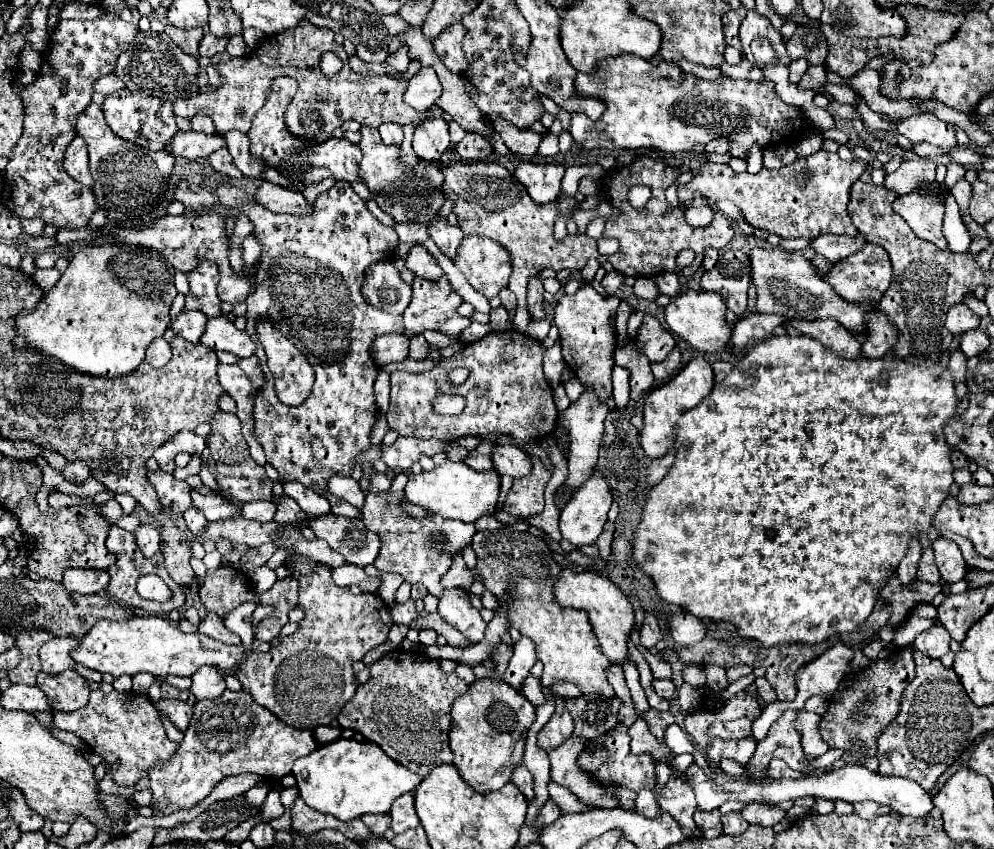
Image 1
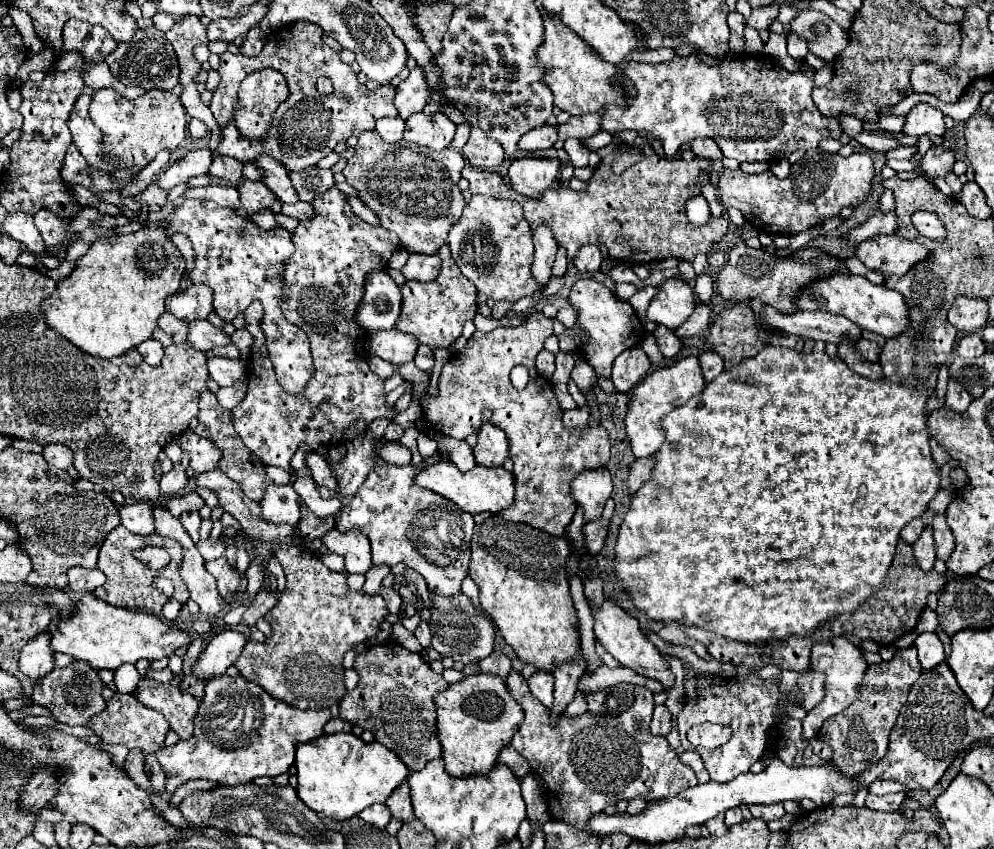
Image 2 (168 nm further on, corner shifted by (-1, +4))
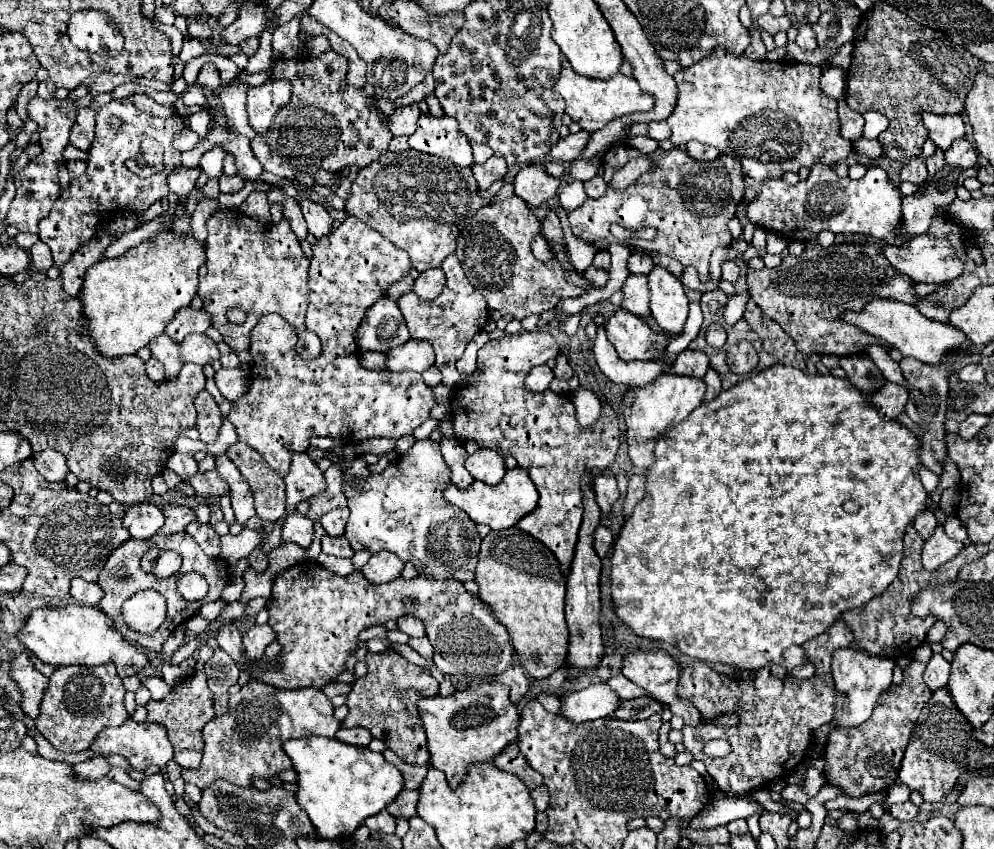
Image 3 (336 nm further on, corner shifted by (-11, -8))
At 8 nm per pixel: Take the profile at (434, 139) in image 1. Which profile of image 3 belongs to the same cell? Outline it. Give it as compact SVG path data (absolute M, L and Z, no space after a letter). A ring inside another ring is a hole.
M420 115L418 129L408 137L408 145L416 151L450 159L458 167L470 167L474 163L468 137L458 129L456 119L446 115Z

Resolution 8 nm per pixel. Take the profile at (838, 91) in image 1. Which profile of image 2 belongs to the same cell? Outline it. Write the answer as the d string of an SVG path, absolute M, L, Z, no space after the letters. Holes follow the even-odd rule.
M916 103L908 117L906 117L906 125L902 129L906 135L912 137L920 137L920 135L938 135L942 137L946 133L946 125L944 125L944 113L928 103Z

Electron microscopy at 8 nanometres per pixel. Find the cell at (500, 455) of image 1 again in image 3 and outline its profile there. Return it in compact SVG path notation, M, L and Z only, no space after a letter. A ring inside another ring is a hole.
M480 449L474 455L468 455L466 469L472 473L474 479L496 485L506 473L506 461L504 455L496 449Z

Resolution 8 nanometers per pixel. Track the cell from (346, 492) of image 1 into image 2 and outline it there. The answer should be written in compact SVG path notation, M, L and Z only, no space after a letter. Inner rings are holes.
M308 453L304 465L306 465L306 469L310 471L312 479L314 479L320 487L326 487L326 489L330 489L330 491L336 491L336 479L334 479L332 469L328 467L326 457L316 455L316 453Z

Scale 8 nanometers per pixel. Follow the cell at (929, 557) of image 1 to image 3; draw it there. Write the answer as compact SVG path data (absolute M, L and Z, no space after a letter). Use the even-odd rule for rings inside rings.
M938 525L934 535L924 543L924 549L922 549L922 565L924 565L924 569L936 571L940 565L954 559L960 553L962 547L964 545L960 541L950 539L944 533L944 527Z

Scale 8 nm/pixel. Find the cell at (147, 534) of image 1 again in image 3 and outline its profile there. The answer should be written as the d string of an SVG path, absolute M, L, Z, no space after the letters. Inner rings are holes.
M140 503L140 505L128 507L122 523L134 539L152 539L162 529L164 515L160 507L152 503Z

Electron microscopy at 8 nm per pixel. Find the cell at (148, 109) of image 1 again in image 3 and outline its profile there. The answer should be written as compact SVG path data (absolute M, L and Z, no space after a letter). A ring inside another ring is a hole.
M130 97L126 99L114 99L98 109L96 115L96 139L90 149L88 157L88 169L80 179L72 179L70 187L60 193L60 199L54 203L52 211L48 217L40 221L40 239L52 249L54 255L54 265L60 269L64 267L72 255L86 245L96 233L98 221L106 219L116 211L114 203L118 209L126 211L144 211L148 209L154 201L166 199L168 197L168 185L166 179L168 175L180 165L180 151L174 149L172 141L178 133L186 129L186 123L180 115L170 115L166 119L152 117L148 113L138 111ZM110 117L118 117L122 121L122 129L112 129L110 127ZM144 137L152 137L158 143L164 145L164 169L152 177L140 177L132 173L126 167L126 159L134 157L138 153L138 145L142 143Z

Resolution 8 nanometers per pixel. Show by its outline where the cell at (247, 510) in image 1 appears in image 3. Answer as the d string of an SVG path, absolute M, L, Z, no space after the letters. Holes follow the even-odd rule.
M300 513L286 515L284 525L282 525L282 539L284 541L292 541L302 547L310 547L312 535L314 535L312 519L308 519L306 515L300 515Z

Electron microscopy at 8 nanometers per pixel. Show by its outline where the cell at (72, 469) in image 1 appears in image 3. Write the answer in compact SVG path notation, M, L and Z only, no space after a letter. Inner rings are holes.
M42 451L40 455L34 455L34 463L38 473L48 479L48 481L64 481L66 475L70 473L68 461L60 451Z

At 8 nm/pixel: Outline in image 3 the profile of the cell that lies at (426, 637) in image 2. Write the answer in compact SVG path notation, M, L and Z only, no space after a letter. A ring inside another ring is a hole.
M422 637L422 639L410 639L410 643L408 643L416 653L420 653L424 659L432 659L432 645L430 645L430 641L428 641L428 637Z

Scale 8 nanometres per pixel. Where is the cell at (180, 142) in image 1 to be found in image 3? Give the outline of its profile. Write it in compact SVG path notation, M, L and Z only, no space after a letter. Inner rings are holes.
M326 51L320 57L314 59L276 59L274 69L272 69L272 79L288 79L292 83L292 99L288 107L282 107L276 113L276 119L272 127L264 135L256 135L252 139L252 149L258 161L266 171L278 177L288 177L294 179L302 173L314 175L316 171L332 171L338 173L344 167L368 167L372 161L376 161L382 153L388 151L388 143L394 137L392 131L388 129L386 121L390 115L382 113L374 99L368 97L362 89L346 85L340 89L342 83L346 83L346 71L348 71L348 61L346 57L338 55L336 51Z

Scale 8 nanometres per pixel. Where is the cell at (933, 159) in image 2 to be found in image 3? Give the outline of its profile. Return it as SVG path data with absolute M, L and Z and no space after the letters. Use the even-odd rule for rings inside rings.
M966 135L964 139L956 141L946 153L944 153L944 161L946 165L954 165L962 171L970 169L970 167L976 167L976 161L978 161L978 155L976 155L976 147L972 143L972 137Z

